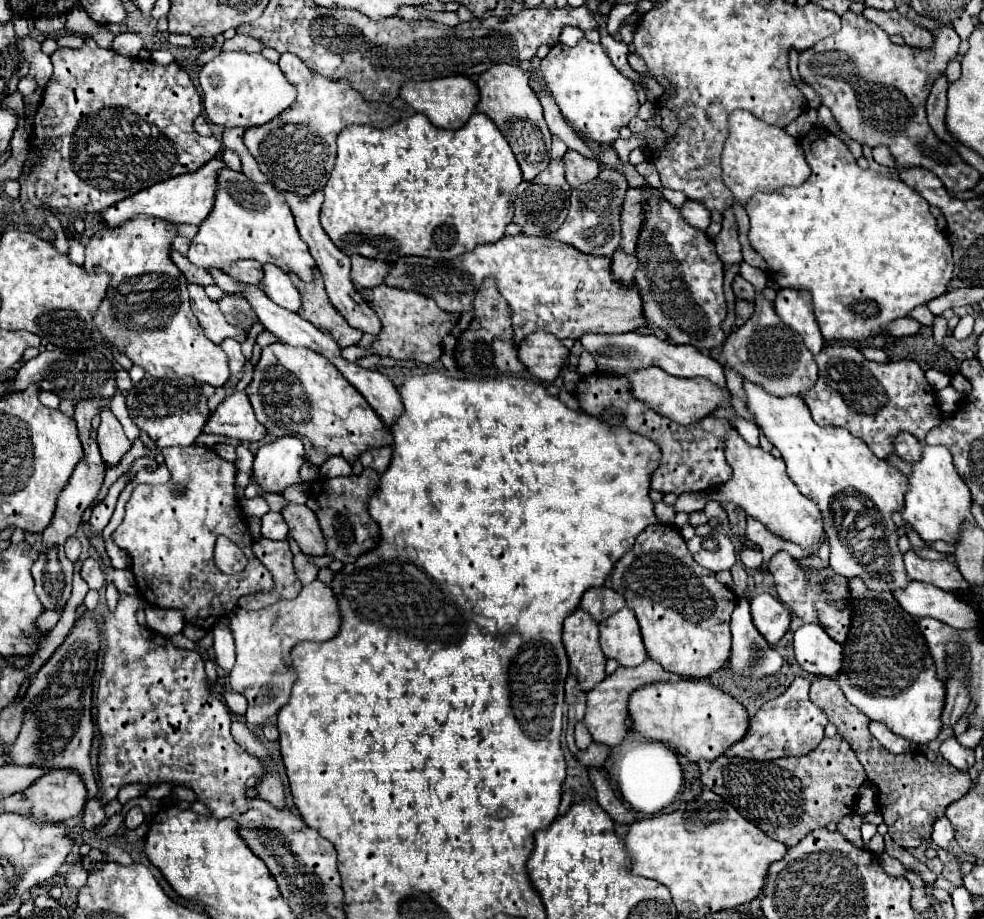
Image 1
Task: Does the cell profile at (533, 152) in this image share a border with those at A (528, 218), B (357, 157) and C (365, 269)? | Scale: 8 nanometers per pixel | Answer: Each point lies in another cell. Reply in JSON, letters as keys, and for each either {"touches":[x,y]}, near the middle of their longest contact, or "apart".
{"A":{"touches":[538,174]},"B":{"touches":[504,139]},"C":"apart"}

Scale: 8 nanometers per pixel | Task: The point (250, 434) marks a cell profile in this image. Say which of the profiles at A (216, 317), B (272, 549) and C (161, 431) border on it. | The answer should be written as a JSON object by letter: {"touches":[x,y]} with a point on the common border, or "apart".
{"A":"apart","B":"apart","C":{"touches":[206,421]}}

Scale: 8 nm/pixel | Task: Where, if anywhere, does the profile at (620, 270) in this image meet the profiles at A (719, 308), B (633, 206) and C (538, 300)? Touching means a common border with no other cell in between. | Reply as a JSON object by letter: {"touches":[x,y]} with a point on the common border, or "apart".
{"A":{"touches":[636,268]},"B":{"touches":[624,252]},"C":{"touches":[616,280]}}

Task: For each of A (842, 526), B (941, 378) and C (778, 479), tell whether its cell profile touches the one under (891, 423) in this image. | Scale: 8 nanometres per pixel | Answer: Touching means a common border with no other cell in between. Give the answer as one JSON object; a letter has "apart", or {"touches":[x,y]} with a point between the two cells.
{"A":{"touches":[840,427]},"B":{"touches":[928,382]},"C":"apart"}

